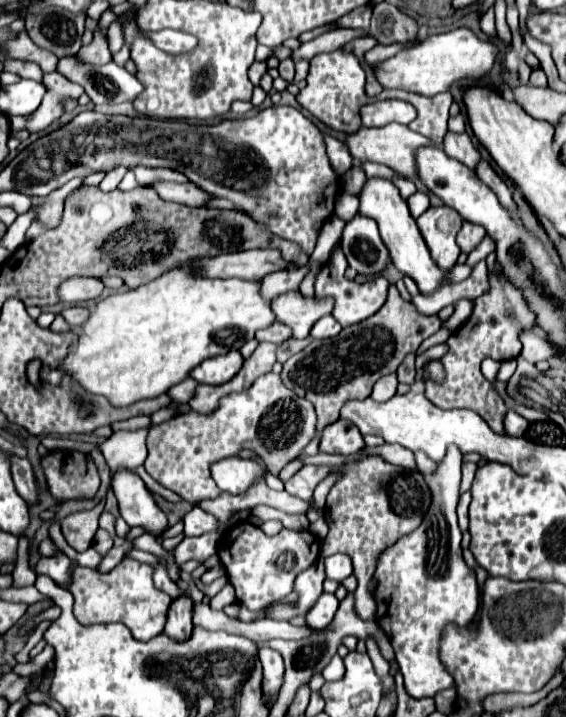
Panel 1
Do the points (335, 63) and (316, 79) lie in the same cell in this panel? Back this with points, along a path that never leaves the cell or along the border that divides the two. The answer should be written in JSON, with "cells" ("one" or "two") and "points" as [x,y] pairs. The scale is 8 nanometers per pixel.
{"cells":"one","points":[[327,69]]}

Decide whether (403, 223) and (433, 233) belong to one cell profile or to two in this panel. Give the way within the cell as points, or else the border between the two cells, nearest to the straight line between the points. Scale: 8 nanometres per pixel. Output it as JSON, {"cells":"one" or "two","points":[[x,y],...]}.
{"cells":"two","points":[[416,219],[433,260],[441,268],[451,269]]}

